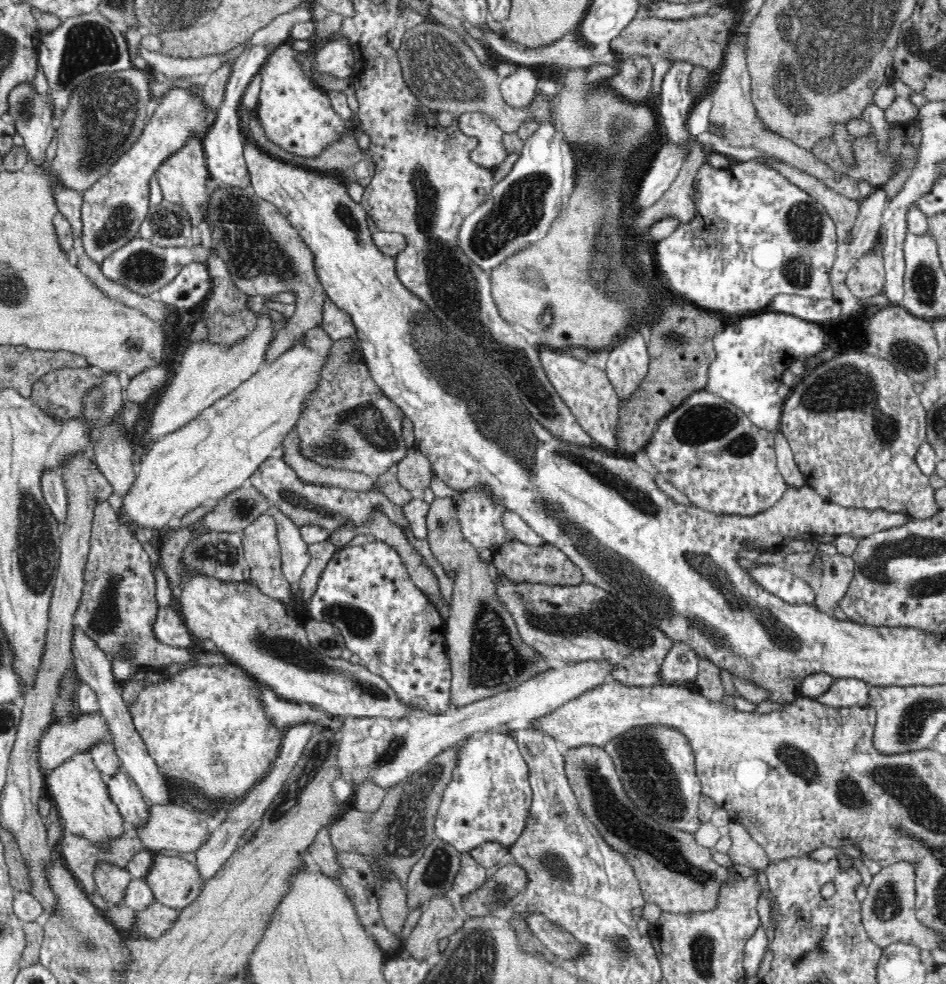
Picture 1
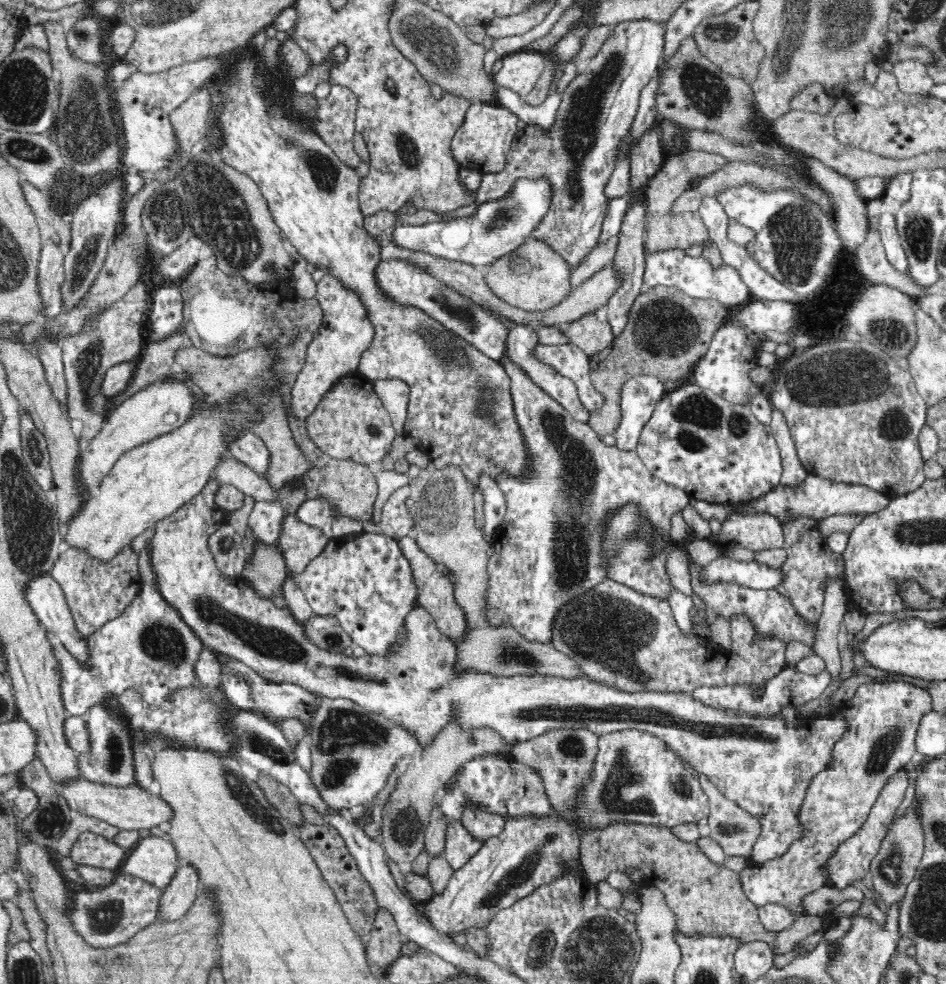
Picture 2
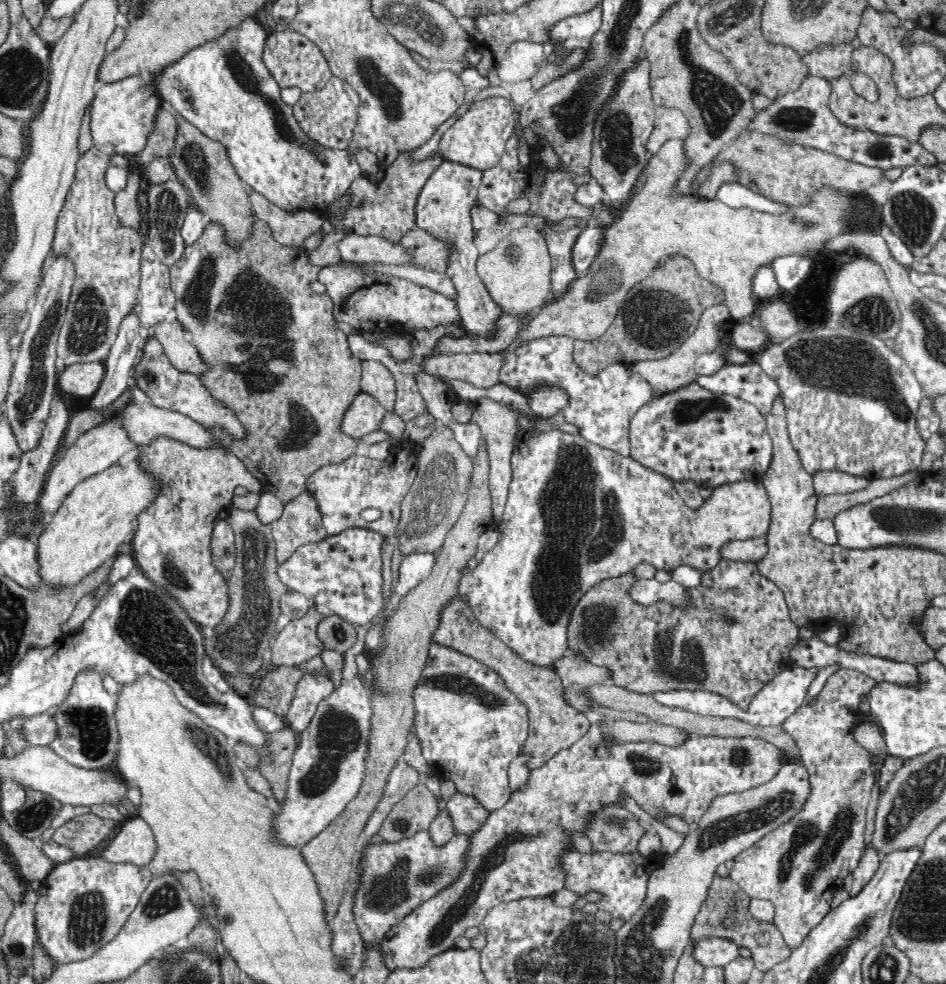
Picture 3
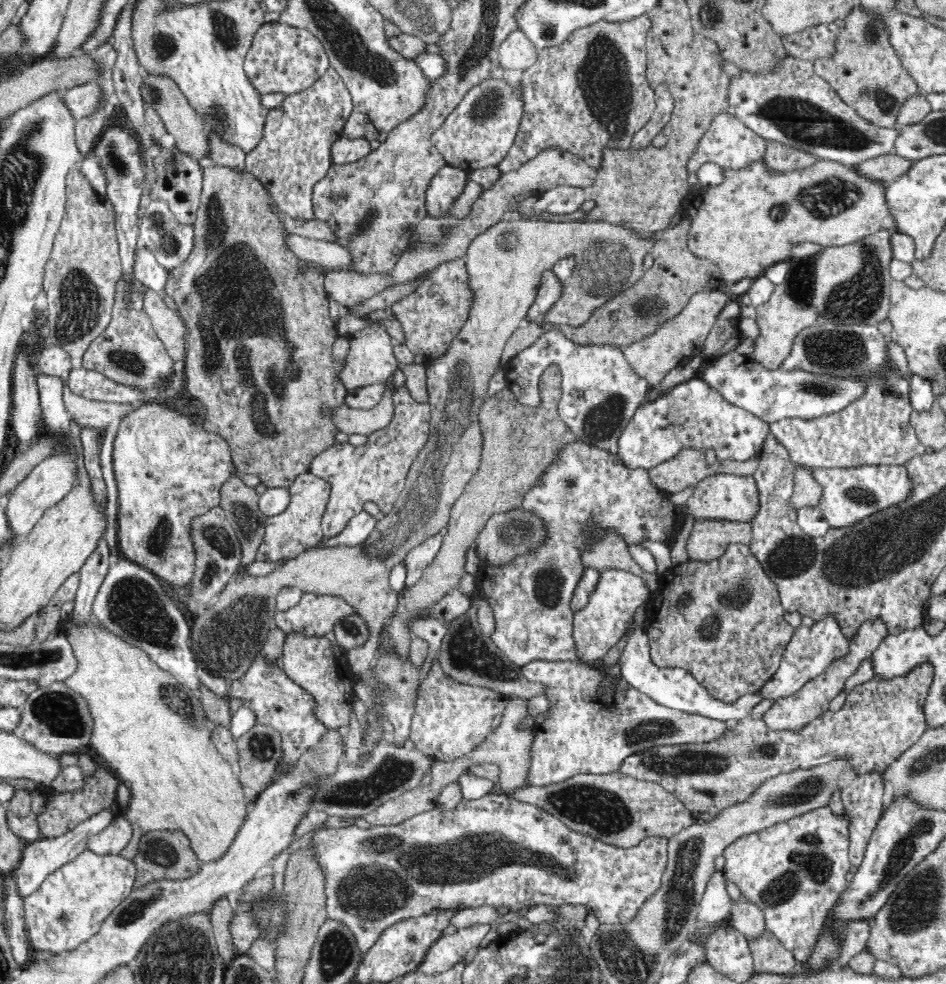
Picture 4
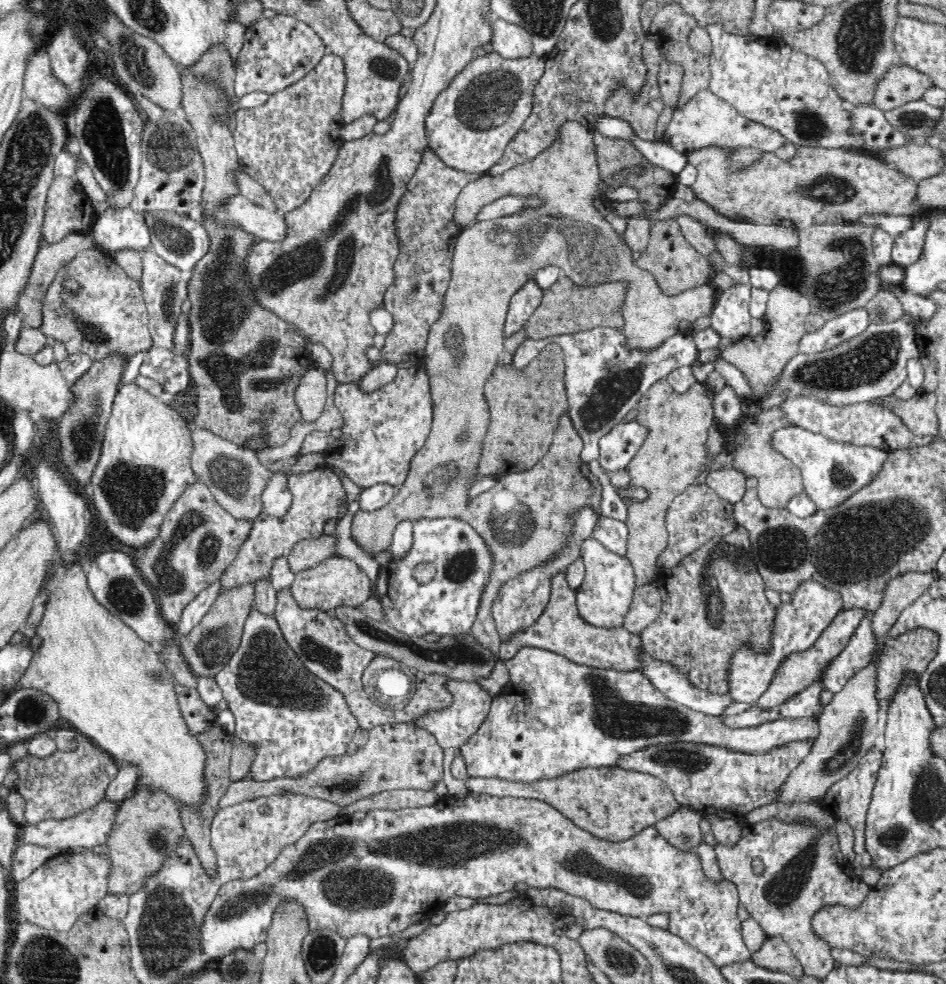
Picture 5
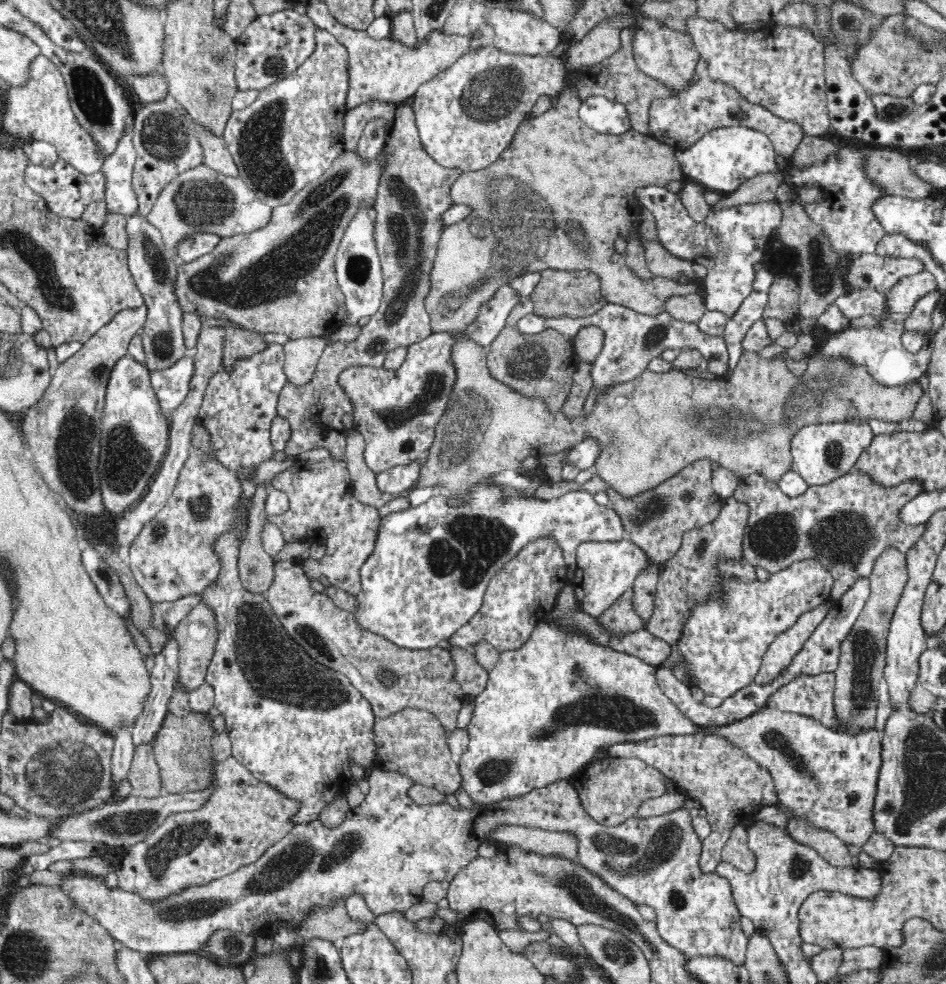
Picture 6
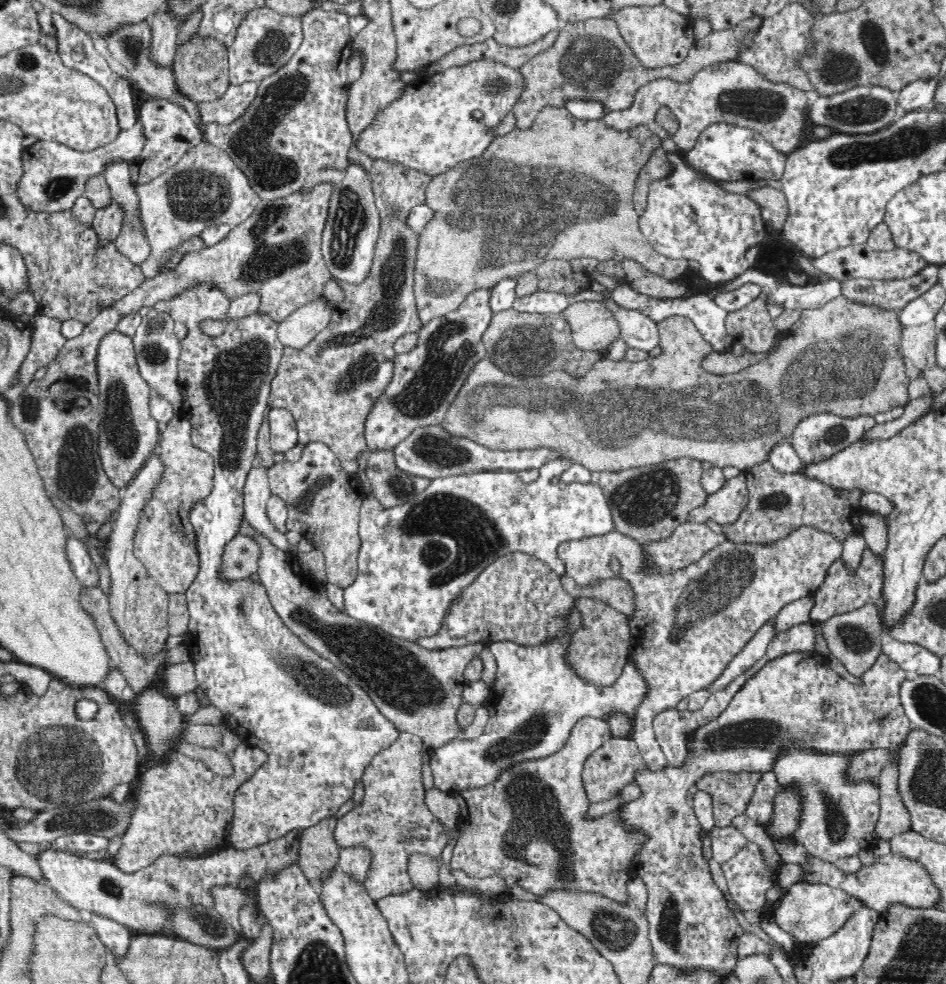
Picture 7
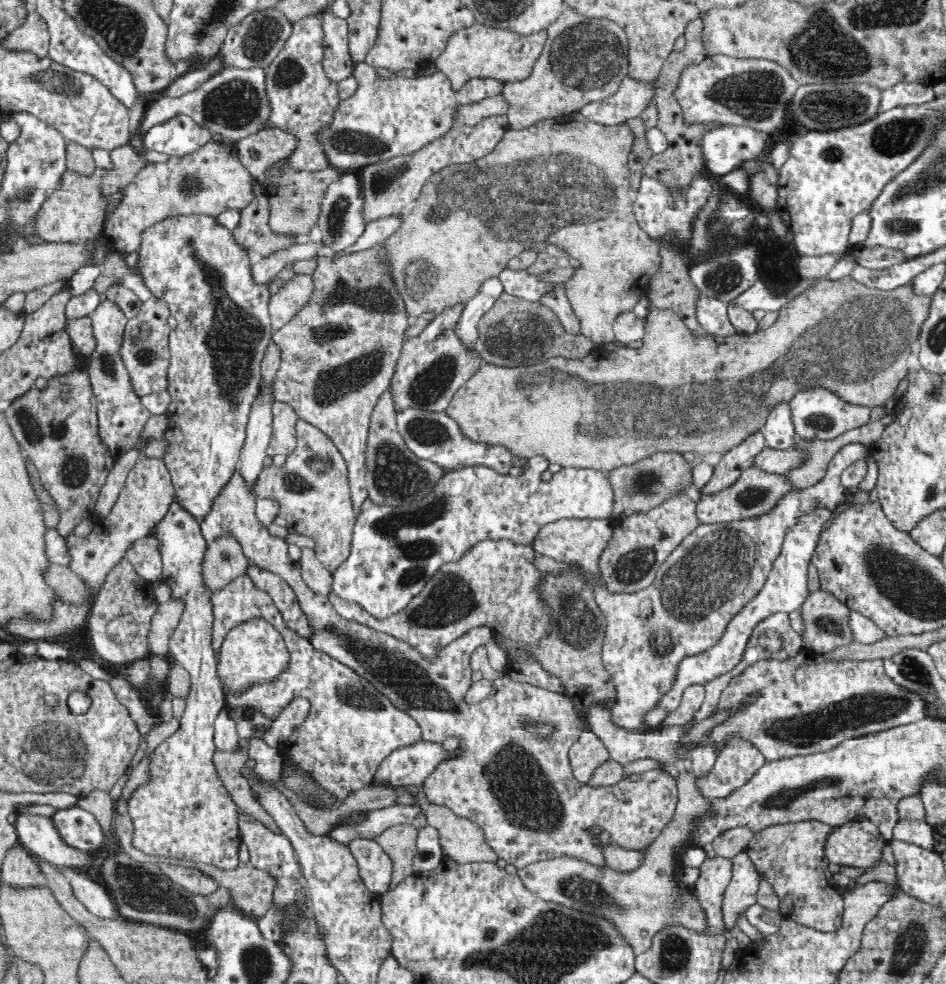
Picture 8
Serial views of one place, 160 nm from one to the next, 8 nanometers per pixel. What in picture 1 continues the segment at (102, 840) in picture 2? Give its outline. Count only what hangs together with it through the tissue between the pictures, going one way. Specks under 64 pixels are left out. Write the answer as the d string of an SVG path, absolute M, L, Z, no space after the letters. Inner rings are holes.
M102 861L94 871L97 890L110 905L124 903L122 900L124 900L124 894L126 894L131 877L129 871L120 869L118 865L110 865L107 861Z

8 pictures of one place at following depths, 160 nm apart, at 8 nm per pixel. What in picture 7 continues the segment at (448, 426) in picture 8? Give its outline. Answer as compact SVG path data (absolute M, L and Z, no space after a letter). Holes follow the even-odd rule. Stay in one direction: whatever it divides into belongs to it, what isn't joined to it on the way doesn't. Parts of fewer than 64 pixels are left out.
M442 423L417 425L393 452L396 468L399 468L400 472L407 472L409 476L424 476L430 480L446 476L468 475L472 472L539 469L546 462L560 458L560 455L556 455L556 451L548 451L548 447L529 451L486 448L466 436L452 436Z

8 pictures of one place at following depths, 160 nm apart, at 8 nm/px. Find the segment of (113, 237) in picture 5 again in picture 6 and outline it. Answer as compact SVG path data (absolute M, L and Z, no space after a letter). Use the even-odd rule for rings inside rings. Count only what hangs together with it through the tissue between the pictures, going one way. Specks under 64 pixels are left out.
M130 122L116 150L105 158L100 167L106 179L104 200L107 212L120 213L125 219L139 213L137 196L132 190L132 172L136 160L132 133L133 124Z

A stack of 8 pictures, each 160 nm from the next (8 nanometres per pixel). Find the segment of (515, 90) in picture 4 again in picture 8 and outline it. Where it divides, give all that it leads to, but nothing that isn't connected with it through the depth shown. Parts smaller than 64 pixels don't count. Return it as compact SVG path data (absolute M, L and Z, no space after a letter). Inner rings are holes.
M365 62L356 65L353 76L359 84L356 93L347 100L341 100L341 104L333 110L329 124L322 126L317 132L317 143L324 147L324 155L328 157L328 162L332 167L342 171L358 171L366 164L388 160L394 156L406 156L437 139L442 139L455 128L456 124L459 124L456 118L457 107L480 103L486 97L501 96L505 88L503 82L494 78L475 77L468 80L462 88L452 89L451 81L442 72L412 79L402 77L385 79L378 76L376 69Z

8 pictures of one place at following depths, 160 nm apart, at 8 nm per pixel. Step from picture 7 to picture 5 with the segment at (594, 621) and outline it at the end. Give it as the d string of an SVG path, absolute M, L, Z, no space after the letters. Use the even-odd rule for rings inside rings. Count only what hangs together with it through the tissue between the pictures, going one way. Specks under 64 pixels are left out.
M654 584L636 588L623 626L634 634L641 633L660 615L660 606L660 589Z

